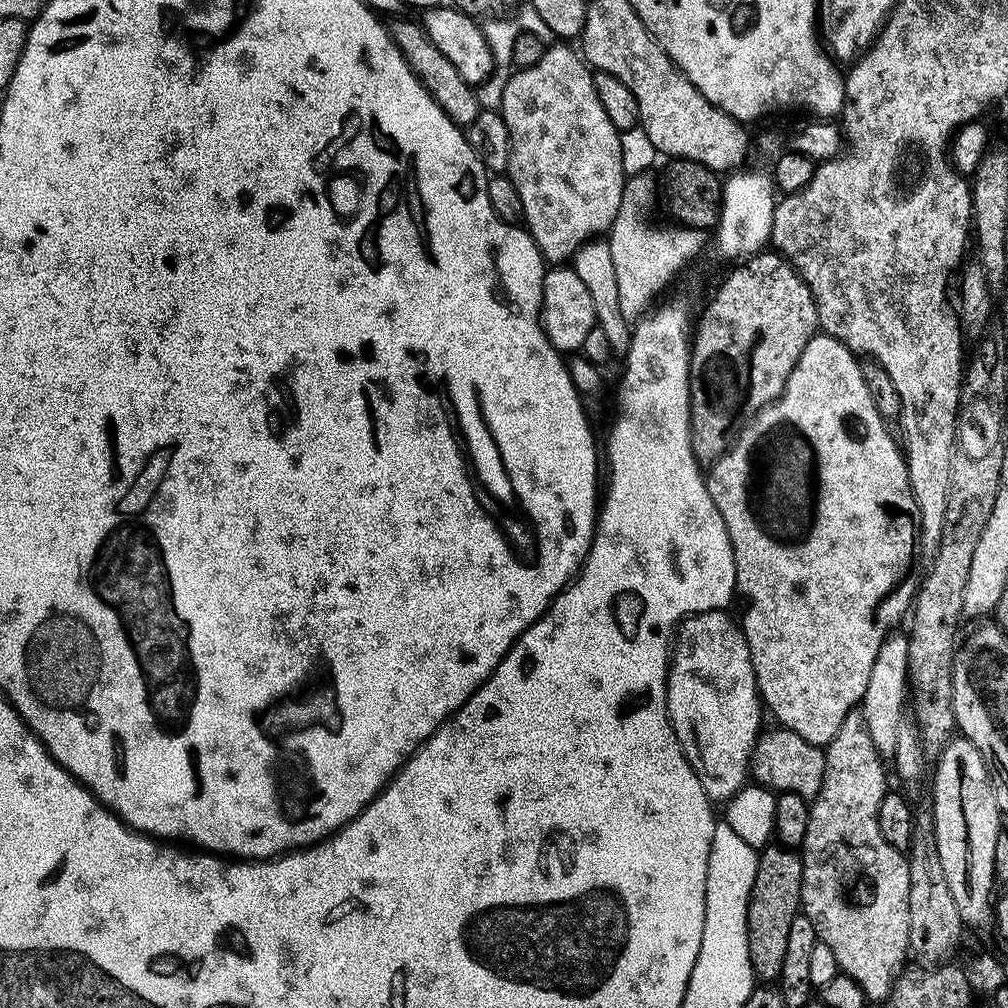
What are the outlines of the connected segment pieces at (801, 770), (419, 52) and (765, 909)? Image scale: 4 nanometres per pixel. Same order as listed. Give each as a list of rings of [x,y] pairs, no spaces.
[[[775,726],[769,730],[761,731],[756,739],[756,749],[752,752],[750,776],[755,783],[775,790],[777,793],[793,792],[803,800],[815,800],[822,790],[822,778],[826,771],[824,761],[824,748],[818,744],[806,742],[798,734],[794,734],[786,727]]]
[[[393,19],[390,31],[393,42],[400,47],[400,53],[406,58],[410,70],[424,83],[425,90],[432,95],[434,102],[438,102],[440,109],[455,124],[461,126],[472,124],[474,118],[478,118],[478,114],[482,110],[476,97],[476,88],[468,84],[466,78],[462,78],[462,74],[458,74],[458,69],[446,59],[446,54],[441,54],[438,46],[434,46],[434,42],[430,42],[430,38],[424,33],[423,23],[414,24],[412,21],[404,19]]]
[[[779,842],[769,843],[757,855],[754,886],[748,899],[748,949],[755,979],[760,982],[779,981],[786,945],[790,939],[790,922],[801,915],[802,856],[795,848],[785,848]]]

